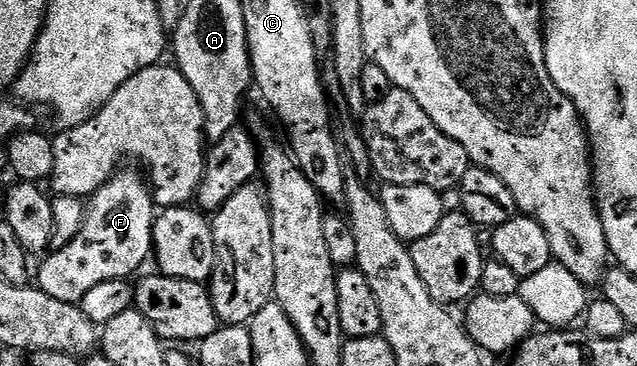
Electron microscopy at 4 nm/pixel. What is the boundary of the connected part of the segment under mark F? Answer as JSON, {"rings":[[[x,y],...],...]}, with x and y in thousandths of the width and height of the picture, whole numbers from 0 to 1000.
{"rings":[[[198,464],[182,470],[173,497],[143,533],[135,560],[127,639],[121,639],[102,683],[80,689],[61,732],[58,784],[77,803],[77,814],[89,814],[89,825],[129,833],[133,803],[140,803],[146,781],[210,757],[240,689],[237,631],[243,615],[246,560],[220,473],[217,481]]]}

